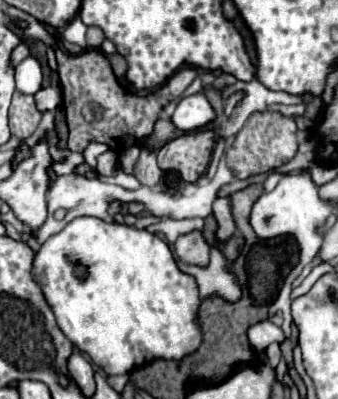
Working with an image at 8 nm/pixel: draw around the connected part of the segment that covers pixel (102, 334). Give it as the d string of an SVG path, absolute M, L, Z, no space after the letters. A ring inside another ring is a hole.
M100 218L72 220L62 232L50 236L40 246L34 256L32 274L52 306L58 328L108 376L128 374L156 358L182 360L184 356L196 352L202 342L196 280L178 268L170 246L148 230L104 222Z

